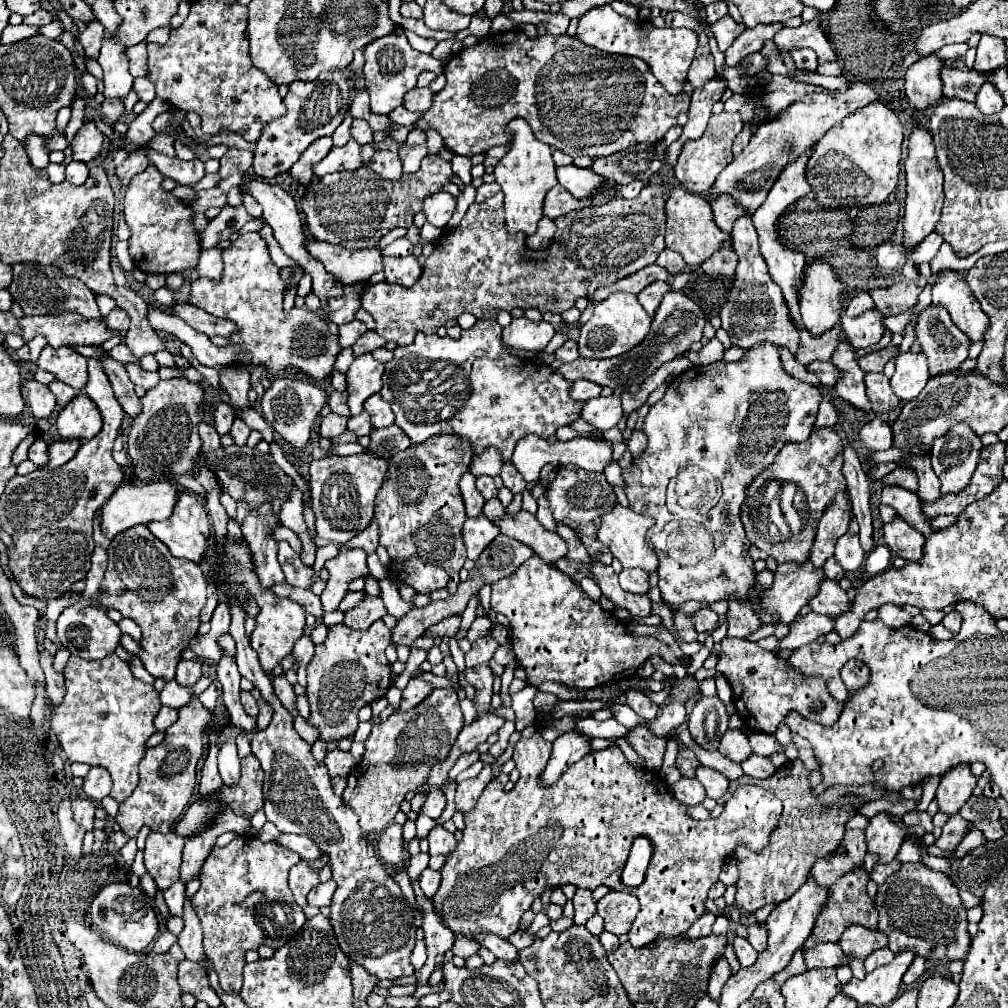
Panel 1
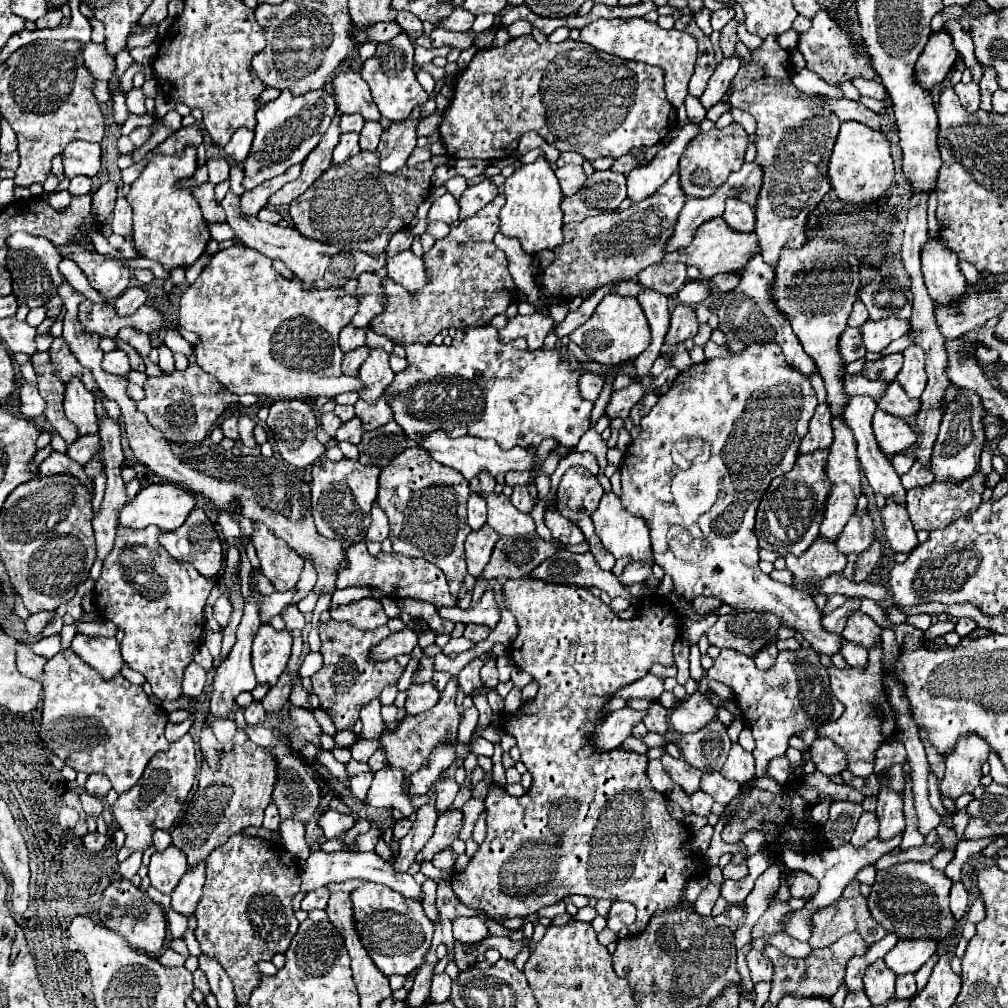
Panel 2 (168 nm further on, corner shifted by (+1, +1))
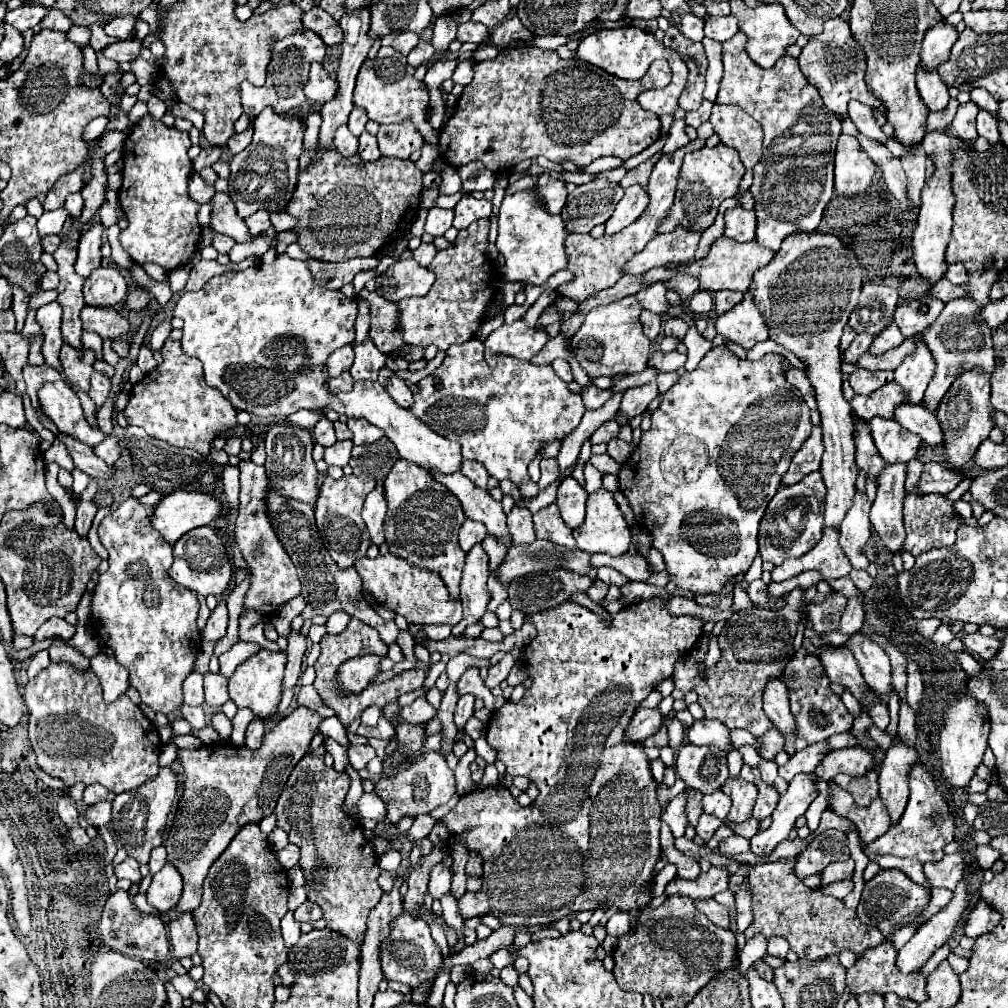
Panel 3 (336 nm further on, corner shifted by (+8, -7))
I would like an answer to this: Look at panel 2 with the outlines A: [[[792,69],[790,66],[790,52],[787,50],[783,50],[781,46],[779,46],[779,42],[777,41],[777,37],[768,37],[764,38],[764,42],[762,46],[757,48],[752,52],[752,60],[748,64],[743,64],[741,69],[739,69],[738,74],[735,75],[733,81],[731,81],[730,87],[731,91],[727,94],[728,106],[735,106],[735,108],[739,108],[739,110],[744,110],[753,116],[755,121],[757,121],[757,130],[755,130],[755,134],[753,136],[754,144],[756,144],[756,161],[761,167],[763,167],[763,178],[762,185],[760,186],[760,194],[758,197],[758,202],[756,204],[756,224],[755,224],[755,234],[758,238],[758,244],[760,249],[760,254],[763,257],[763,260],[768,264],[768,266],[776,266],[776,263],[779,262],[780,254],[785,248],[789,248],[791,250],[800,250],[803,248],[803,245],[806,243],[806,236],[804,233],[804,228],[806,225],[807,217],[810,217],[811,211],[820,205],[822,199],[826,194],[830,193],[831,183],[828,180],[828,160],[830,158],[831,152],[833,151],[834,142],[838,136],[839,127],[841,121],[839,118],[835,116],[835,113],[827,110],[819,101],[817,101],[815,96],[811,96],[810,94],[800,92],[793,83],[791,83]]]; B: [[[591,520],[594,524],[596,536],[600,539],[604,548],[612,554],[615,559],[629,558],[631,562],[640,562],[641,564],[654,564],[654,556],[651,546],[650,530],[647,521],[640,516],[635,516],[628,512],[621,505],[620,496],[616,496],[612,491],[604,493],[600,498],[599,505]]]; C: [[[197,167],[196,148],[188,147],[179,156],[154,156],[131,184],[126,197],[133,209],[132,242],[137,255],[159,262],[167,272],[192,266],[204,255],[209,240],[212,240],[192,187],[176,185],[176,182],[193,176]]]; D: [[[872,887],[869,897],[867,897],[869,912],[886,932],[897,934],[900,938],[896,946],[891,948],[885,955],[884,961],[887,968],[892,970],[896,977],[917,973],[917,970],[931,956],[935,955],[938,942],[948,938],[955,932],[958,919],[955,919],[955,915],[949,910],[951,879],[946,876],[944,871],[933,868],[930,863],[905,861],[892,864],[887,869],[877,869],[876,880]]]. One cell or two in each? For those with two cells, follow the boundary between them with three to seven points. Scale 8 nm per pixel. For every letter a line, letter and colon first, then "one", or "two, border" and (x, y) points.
A: one
B: one
C: one
D: two, border (900, 939), (927, 937), (938, 941)

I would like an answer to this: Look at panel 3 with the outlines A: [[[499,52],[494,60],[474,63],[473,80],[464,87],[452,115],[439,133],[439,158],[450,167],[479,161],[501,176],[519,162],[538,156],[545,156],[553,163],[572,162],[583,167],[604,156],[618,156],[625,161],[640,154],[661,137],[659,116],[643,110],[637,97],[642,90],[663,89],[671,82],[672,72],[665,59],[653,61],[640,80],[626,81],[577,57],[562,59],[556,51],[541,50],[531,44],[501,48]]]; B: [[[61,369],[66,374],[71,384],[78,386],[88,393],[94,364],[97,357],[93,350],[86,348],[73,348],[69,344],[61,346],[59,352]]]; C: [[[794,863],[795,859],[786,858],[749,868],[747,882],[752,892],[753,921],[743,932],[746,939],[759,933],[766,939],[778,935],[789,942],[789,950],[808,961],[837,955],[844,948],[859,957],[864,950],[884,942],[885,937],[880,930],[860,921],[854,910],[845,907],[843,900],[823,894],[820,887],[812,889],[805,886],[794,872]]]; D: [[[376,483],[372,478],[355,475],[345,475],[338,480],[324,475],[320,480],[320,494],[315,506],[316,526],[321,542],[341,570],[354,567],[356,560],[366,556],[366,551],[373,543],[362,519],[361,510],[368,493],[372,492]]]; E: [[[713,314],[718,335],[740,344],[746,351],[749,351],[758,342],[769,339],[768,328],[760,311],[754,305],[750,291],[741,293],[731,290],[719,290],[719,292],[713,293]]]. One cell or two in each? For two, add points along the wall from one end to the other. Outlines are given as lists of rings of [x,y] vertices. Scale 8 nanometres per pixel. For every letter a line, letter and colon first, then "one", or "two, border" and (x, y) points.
A: one
B: one
C: one
D: one
E: two, border (744, 293), (743, 298), (733, 307), (714, 316)

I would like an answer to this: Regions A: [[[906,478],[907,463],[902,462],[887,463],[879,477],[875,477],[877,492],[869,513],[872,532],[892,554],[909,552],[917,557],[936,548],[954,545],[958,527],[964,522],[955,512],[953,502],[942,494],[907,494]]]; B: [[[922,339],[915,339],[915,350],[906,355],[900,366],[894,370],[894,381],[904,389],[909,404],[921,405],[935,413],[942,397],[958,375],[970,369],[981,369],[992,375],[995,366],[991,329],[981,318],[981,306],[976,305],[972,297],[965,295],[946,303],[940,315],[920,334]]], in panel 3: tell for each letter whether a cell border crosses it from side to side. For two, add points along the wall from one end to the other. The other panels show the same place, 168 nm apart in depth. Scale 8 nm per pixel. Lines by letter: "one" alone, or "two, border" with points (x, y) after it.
A: two, border (907, 494), (902, 501), (902, 523), (905, 538), (899, 549), (900, 552)
B: two, border (922, 338), (933, 358), (934, 372), (925, 388), (921, 404)

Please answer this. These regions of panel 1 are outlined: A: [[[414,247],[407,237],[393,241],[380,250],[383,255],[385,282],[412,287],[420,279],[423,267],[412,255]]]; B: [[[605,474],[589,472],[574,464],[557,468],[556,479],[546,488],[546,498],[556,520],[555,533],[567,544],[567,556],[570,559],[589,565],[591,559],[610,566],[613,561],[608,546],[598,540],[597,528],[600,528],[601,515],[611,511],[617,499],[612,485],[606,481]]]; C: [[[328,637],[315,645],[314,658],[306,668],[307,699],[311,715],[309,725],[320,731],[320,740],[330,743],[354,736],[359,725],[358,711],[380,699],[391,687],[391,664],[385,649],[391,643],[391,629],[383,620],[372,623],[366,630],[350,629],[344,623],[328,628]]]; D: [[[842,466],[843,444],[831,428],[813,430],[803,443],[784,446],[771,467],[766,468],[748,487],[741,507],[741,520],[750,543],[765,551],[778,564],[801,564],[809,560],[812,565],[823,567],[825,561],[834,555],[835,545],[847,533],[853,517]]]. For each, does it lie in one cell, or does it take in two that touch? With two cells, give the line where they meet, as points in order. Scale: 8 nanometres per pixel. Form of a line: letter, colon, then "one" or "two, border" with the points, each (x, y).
A: two, border (411, 255), (386, 255), (383, 257)
B: two, border (557, 523), (562, 522), (571, 528), (591, 558)
C: one
D: two, border (846, 490), (841, 490), (823, 510), (816, 525), (809, 559)

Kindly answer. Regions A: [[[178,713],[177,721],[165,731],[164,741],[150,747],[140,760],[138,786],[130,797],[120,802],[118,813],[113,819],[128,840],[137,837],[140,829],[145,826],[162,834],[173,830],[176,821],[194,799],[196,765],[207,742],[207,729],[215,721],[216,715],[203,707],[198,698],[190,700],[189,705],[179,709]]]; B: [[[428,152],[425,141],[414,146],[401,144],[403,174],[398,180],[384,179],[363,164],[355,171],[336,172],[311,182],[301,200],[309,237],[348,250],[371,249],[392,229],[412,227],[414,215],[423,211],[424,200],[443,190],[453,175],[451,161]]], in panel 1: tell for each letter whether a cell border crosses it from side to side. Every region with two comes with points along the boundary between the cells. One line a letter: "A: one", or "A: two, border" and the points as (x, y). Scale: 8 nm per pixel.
A: one
B: two, border (430, 154), (420, 162), (417, 170), (403, 173)

